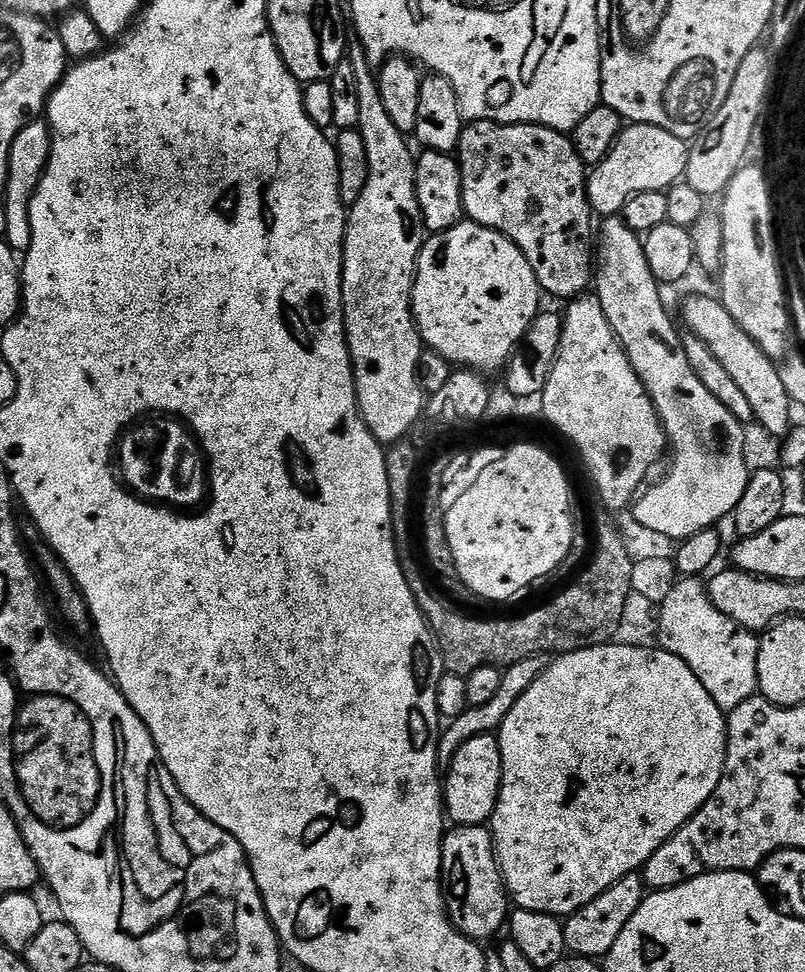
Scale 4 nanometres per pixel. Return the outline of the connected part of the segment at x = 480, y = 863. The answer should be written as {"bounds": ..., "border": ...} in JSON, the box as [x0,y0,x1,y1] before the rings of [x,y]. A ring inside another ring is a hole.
{"bounds":[440,826,510,942],"border":[[[456,826],[445,835],[440,846],[440,887],[446,915],[460,935],[485,942],[510,916],[510,897],[496,863],[491,831],[484,826]],[[453,831],[453,832],[452,832]]]}

